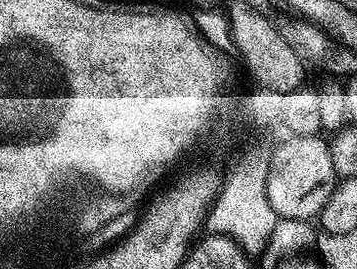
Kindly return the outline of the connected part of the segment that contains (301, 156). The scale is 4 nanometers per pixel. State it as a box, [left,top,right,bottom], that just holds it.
[267,136,339,223]

